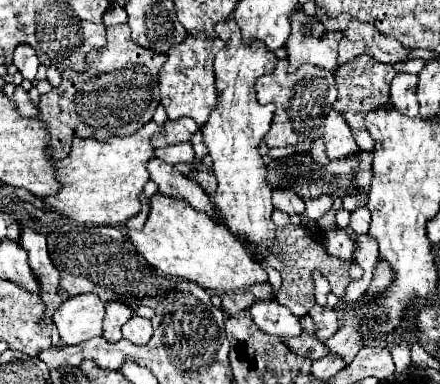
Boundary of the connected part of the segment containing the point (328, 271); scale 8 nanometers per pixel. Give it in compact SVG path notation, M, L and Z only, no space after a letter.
M292 223L286 225L286 227L276 227L276 239L274 239L274 245L270 247L270 253L266 255L264 259L268 265L272 265L276 271L280 271L282 275L282 287L280 291L276 293L276 301L284 307L288 307L294 315L298 317L304 317L312 305L316 303L314 301L314 285L312 285L312 271L318 269L328 281L330 281L330 287L332 287L332 293L338 297L338 299L344 299L344 293L346 293L346 287L348 283L352 281L350 277L350 261L342 261L338 257L332 257L324 251L322 247L322 231L316 231L314 237L308 235L308 231L298 225L294 227Z

